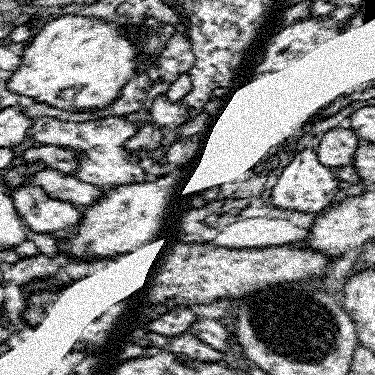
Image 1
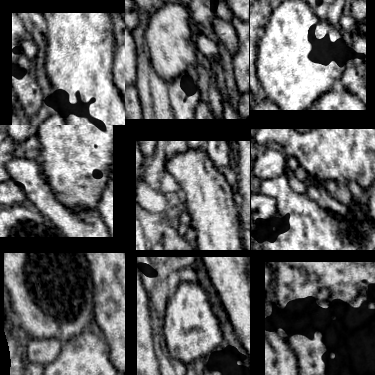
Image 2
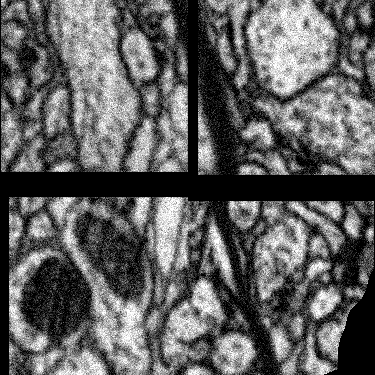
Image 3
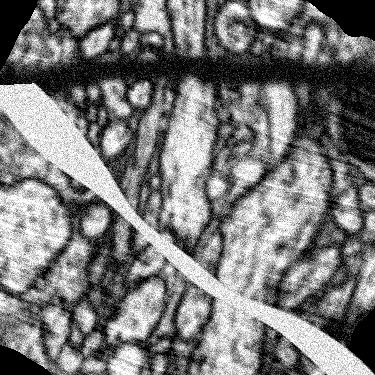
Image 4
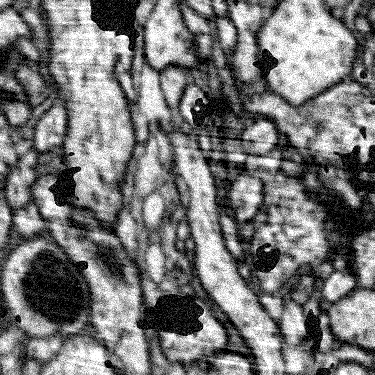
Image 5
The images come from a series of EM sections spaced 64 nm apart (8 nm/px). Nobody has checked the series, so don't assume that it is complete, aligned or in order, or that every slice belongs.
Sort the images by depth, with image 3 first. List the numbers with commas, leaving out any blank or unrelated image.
3, 5, 2, 4, 1

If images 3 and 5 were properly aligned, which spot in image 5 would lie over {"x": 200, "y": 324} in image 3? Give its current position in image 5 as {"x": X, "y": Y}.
{"x": 199, "y": 341}

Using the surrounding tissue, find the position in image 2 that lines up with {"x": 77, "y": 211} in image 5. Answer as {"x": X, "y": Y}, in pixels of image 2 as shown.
{"x": 53, "y": 183}

